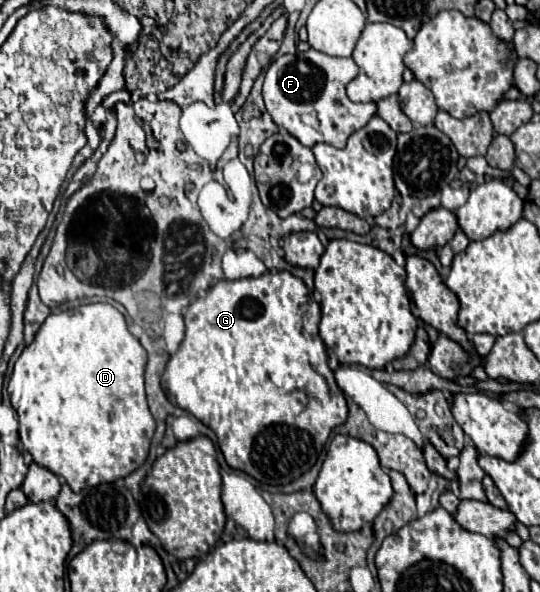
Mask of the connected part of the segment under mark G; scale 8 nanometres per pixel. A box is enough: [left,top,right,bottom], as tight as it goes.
[161,272,347,486]

